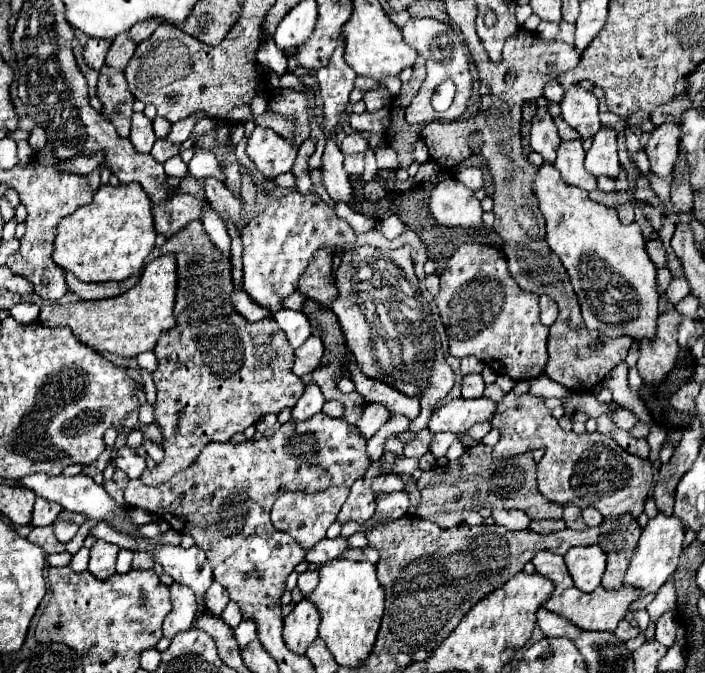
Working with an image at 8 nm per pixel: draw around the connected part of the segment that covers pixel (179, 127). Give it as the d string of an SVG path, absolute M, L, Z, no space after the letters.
M196 112L196 114L192 114L192 116L188 116L188 118L184 118L184 120L176 122L176 124L172 124L170 134L166 136L166 140L174 142L174 144L184 142L184 140L192 134L192 128L194 128L196 120L200 120L200 118L206 118L206 116L204 116L204 112Z

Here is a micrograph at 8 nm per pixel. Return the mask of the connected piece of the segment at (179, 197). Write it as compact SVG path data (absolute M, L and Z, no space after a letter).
M180 192L170 196L166 204L160 204L160 206L154 204L152 212L156 220L156 232L166 238L172 238L192 220L198 220L206 204L208 204L206 200L194 198L190 194L180 194Z

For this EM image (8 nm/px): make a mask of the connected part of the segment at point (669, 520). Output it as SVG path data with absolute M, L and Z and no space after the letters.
M658 512L658 516L650 518L634 552L634 558L630 560L630 568L626 572L624 584L632 584L642 590L642 596L658 592L660 586L670 578L670 574L678 566L678 558L682 554L682 540L684 540L684 524L676 516L666 516L664 512Z

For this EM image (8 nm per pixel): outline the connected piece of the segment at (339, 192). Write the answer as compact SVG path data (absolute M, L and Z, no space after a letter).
M326 138L326 150L324 150L324 166L322 166L322 180L324 186L334 202L346 202L352 206L352 184L348 180L348 174L344 170L344 154L338 150L334 138Z

